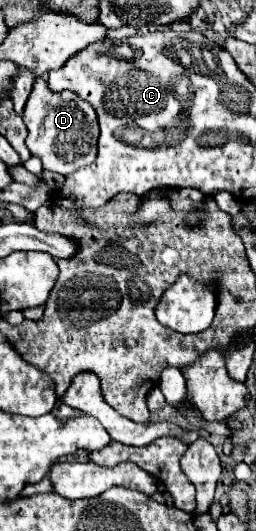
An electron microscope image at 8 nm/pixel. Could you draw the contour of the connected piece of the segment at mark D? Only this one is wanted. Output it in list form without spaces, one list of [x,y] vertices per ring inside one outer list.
[[[38,76],[34,82],[34,90],[22,112],[22,118],[28,128],[26,146],[30,148],[32,156],[38,156],[42,160],[44,170],[68,176],[70,172],[94,162],[100,136],[98,116],[96,110],[76,92],[52,92],[48,88],[48,82]]]

